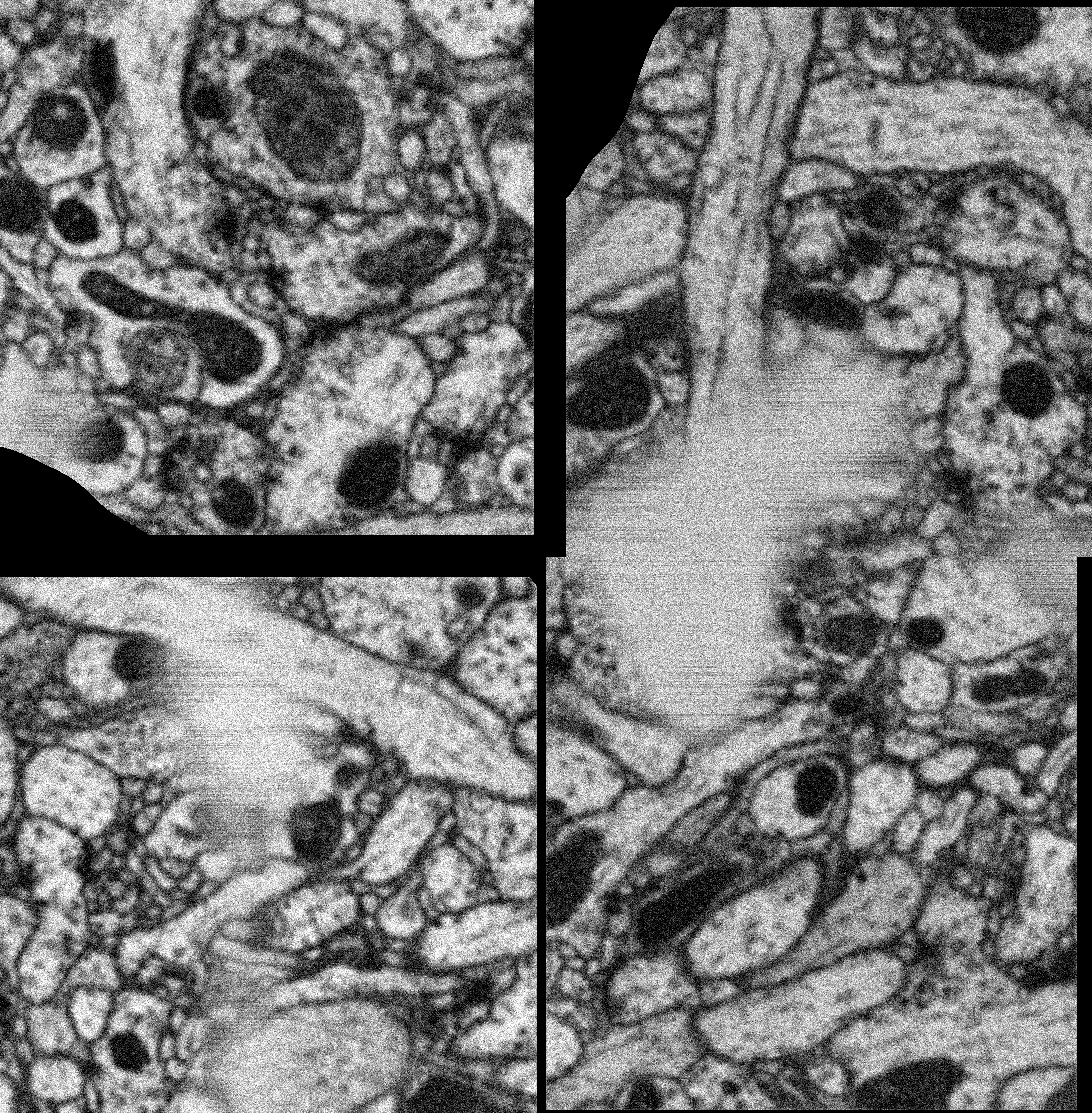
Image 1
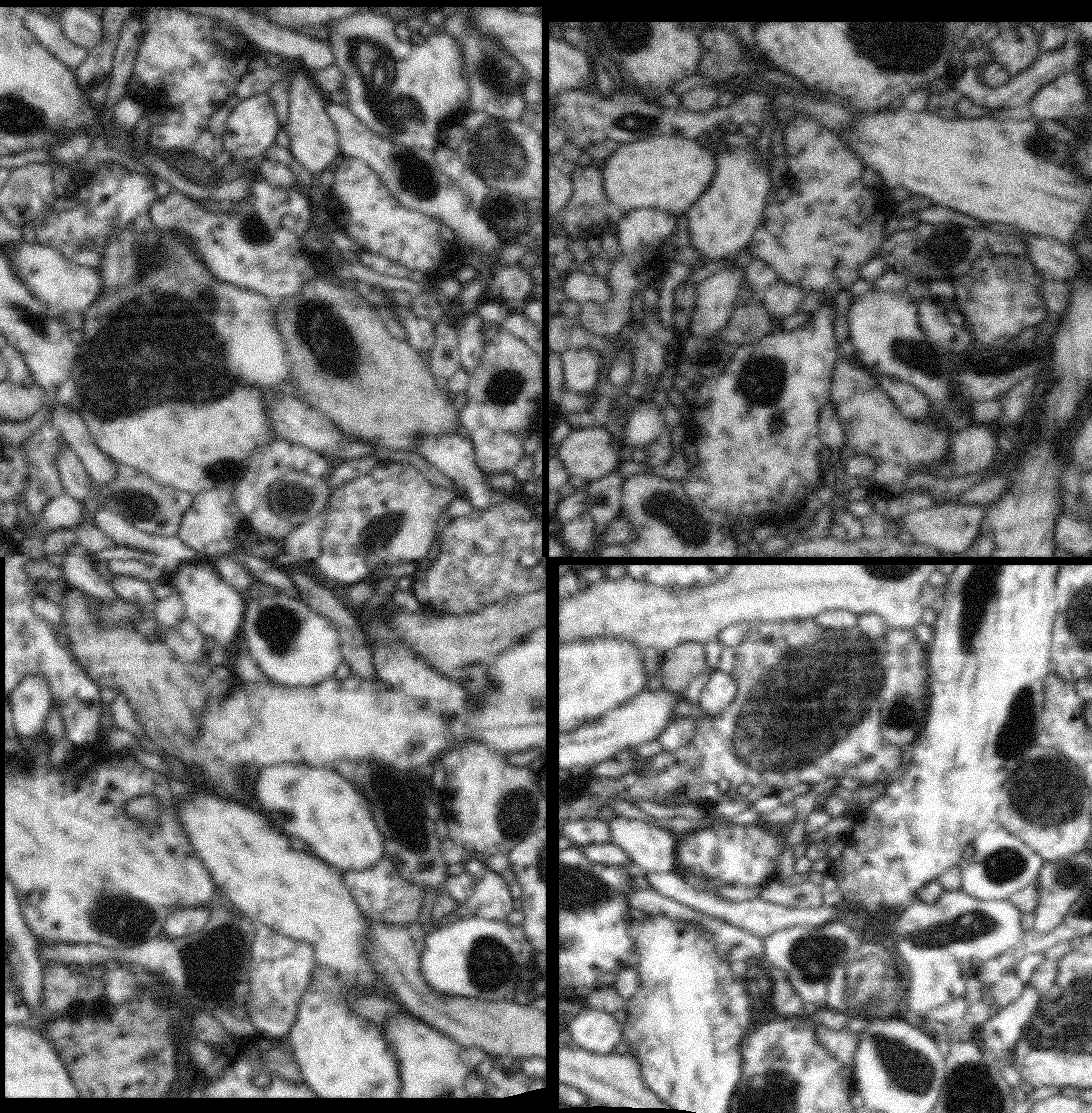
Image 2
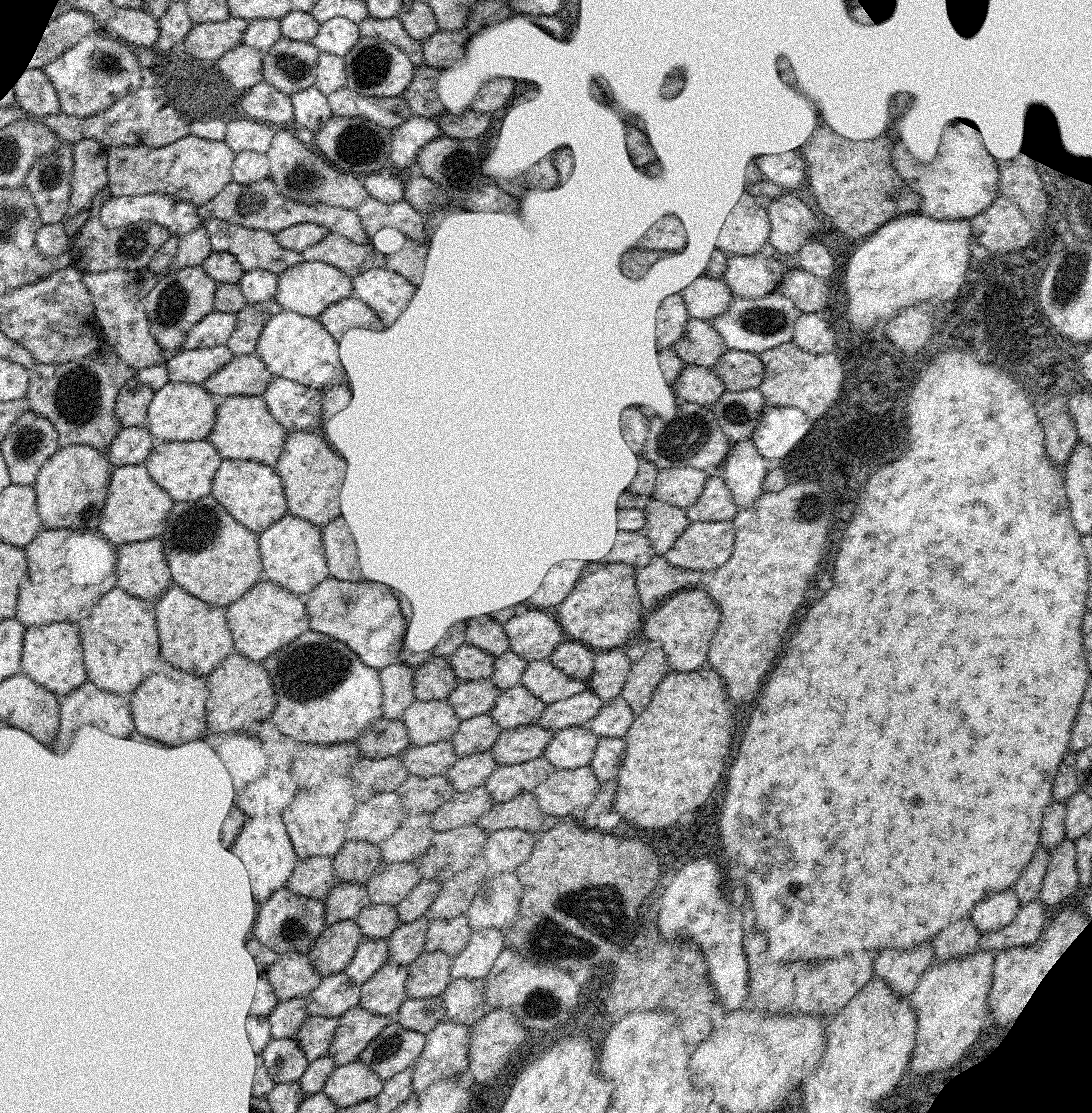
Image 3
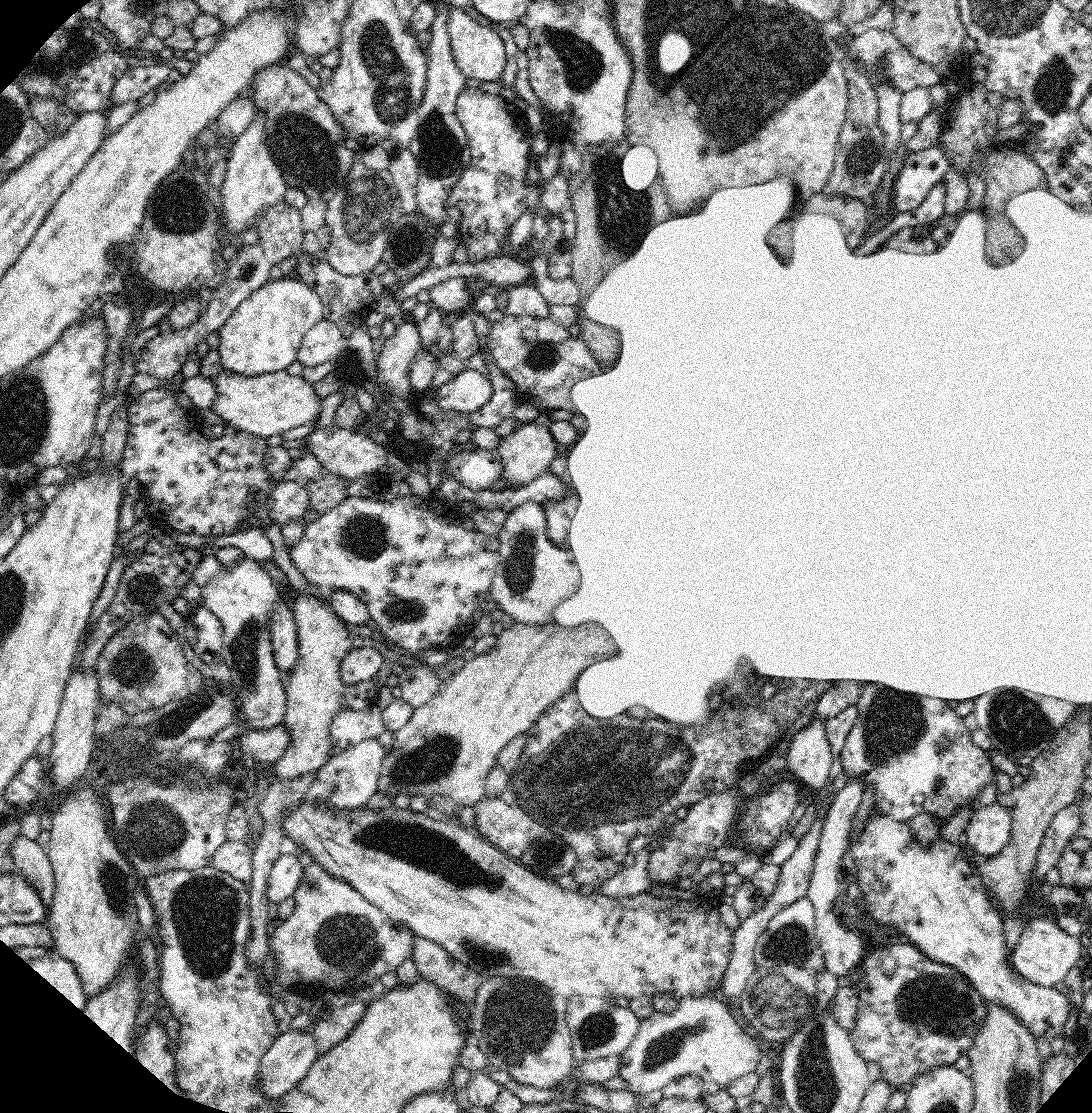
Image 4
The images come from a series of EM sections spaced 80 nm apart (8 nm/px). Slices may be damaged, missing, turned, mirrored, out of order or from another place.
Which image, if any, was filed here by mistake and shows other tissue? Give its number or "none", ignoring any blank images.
3

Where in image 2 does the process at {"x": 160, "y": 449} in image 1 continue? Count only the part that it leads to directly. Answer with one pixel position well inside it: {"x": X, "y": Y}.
{"x": 843, "y": 1044}

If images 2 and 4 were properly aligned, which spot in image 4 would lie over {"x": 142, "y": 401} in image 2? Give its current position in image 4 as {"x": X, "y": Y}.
{"x": 784, "y": 86}

